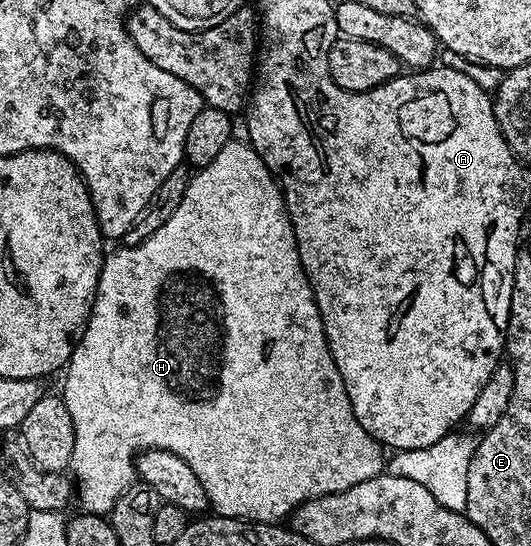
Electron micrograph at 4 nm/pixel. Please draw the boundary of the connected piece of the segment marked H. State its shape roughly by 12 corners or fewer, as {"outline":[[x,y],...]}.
{"outline":[[228,140],[105,255],[63,373],[111,513],[145,448],[221,516],[385,471],[284,193]]}

